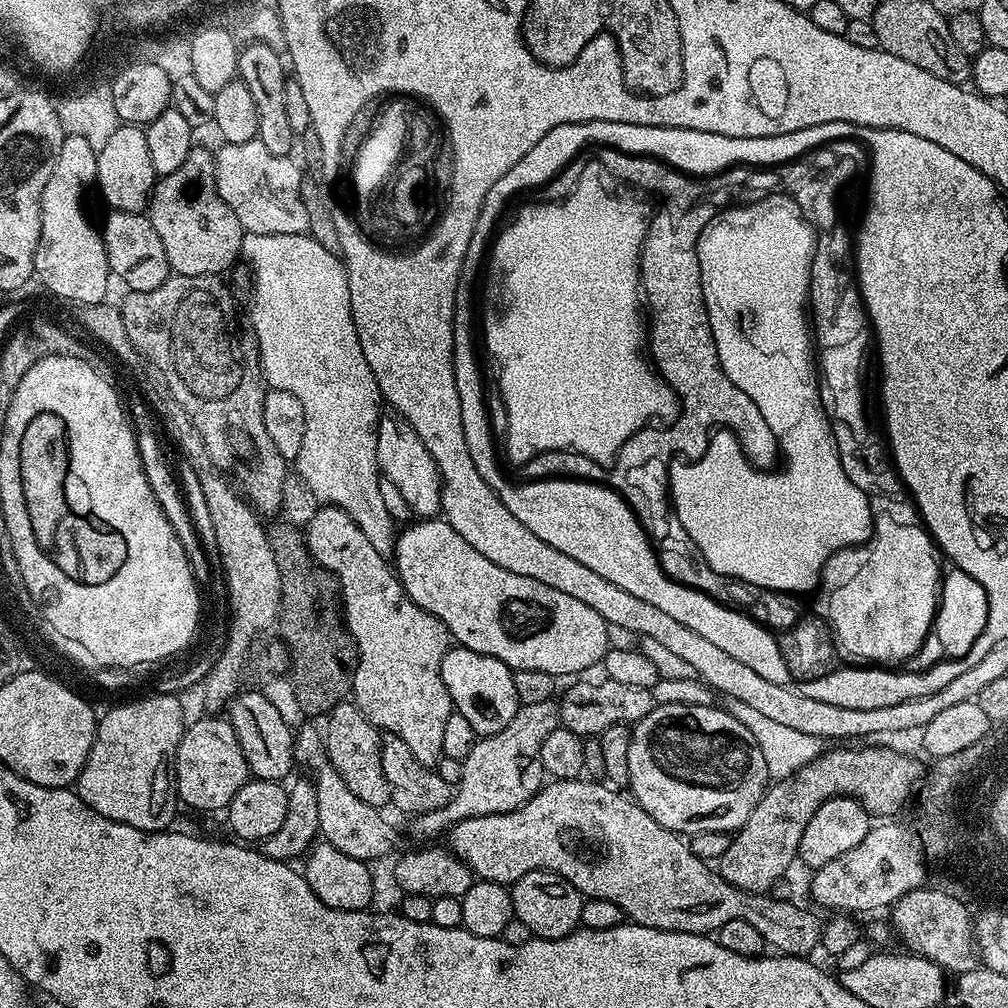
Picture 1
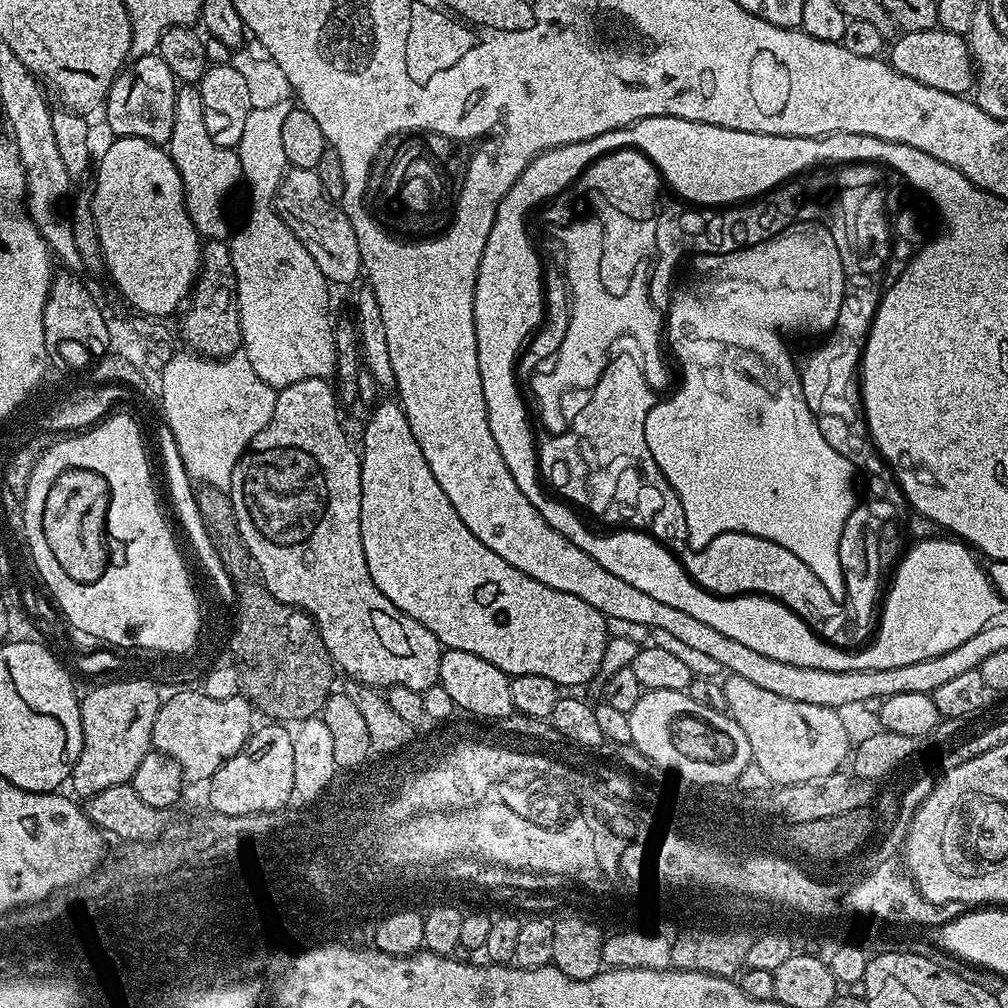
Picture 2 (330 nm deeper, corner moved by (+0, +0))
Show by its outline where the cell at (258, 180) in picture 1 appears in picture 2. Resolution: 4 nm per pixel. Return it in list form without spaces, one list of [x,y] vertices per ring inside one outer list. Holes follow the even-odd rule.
[[[289,167],[285,171],[280,187],[276,189],[274,207],[280,213],[282,222],[290,226],[294,238],[310,250],[310,258],[318,262],[318,270],[333,285],[352,284],[361,279],[362,265],[358,238],[354,238],[354,226],[350,226],[350,218],[346,218],[344,209],[339,203],[325,196],[323,186],[314,168]]]

